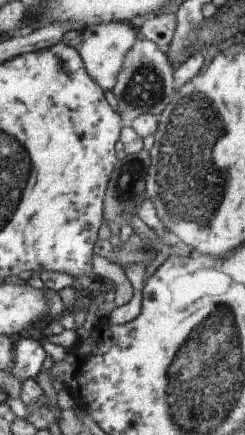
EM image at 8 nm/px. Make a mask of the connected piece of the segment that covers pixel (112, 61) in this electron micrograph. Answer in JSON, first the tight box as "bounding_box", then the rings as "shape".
{"bounding_box":[78,22,141,90],"shape":[[[126,22],[101,23],[88,26],[82,32],[82,43],[78,50],[84,58],[86,69],[103,90],[113,90],[121,69],[124,68],[126,54],[141,38],[139,30]]]}

